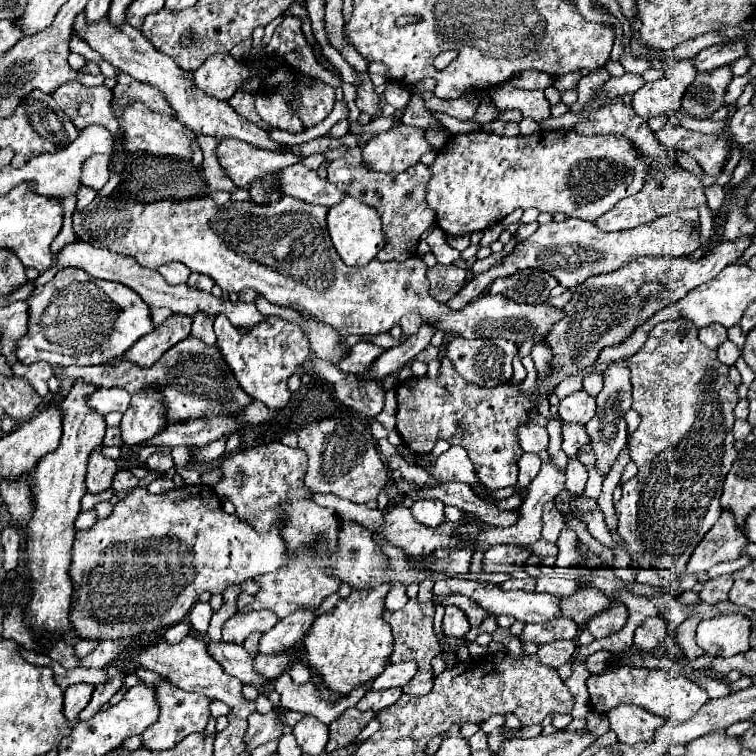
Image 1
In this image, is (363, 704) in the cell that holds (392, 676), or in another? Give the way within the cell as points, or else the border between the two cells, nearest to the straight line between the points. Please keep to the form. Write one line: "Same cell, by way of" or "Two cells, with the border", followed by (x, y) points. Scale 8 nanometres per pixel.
Two cells, with the border (371, 689), (374, 691), (381, 691), (386, 689), (393, 689), (394, 687), (401, 688)

